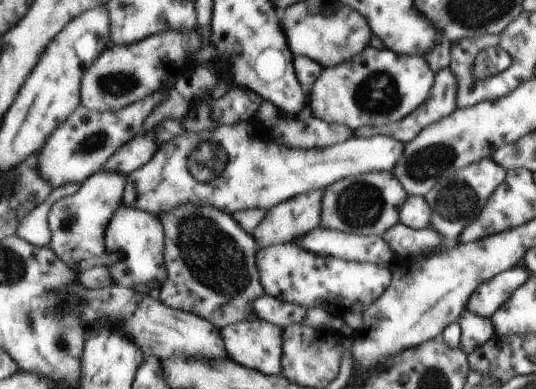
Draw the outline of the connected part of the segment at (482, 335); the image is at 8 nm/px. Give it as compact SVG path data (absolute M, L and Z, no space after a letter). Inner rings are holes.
M464 310L459 317L458 324L461 326L461 338L459 348L469 355L496 335L496 330L490 318L479 317Z

